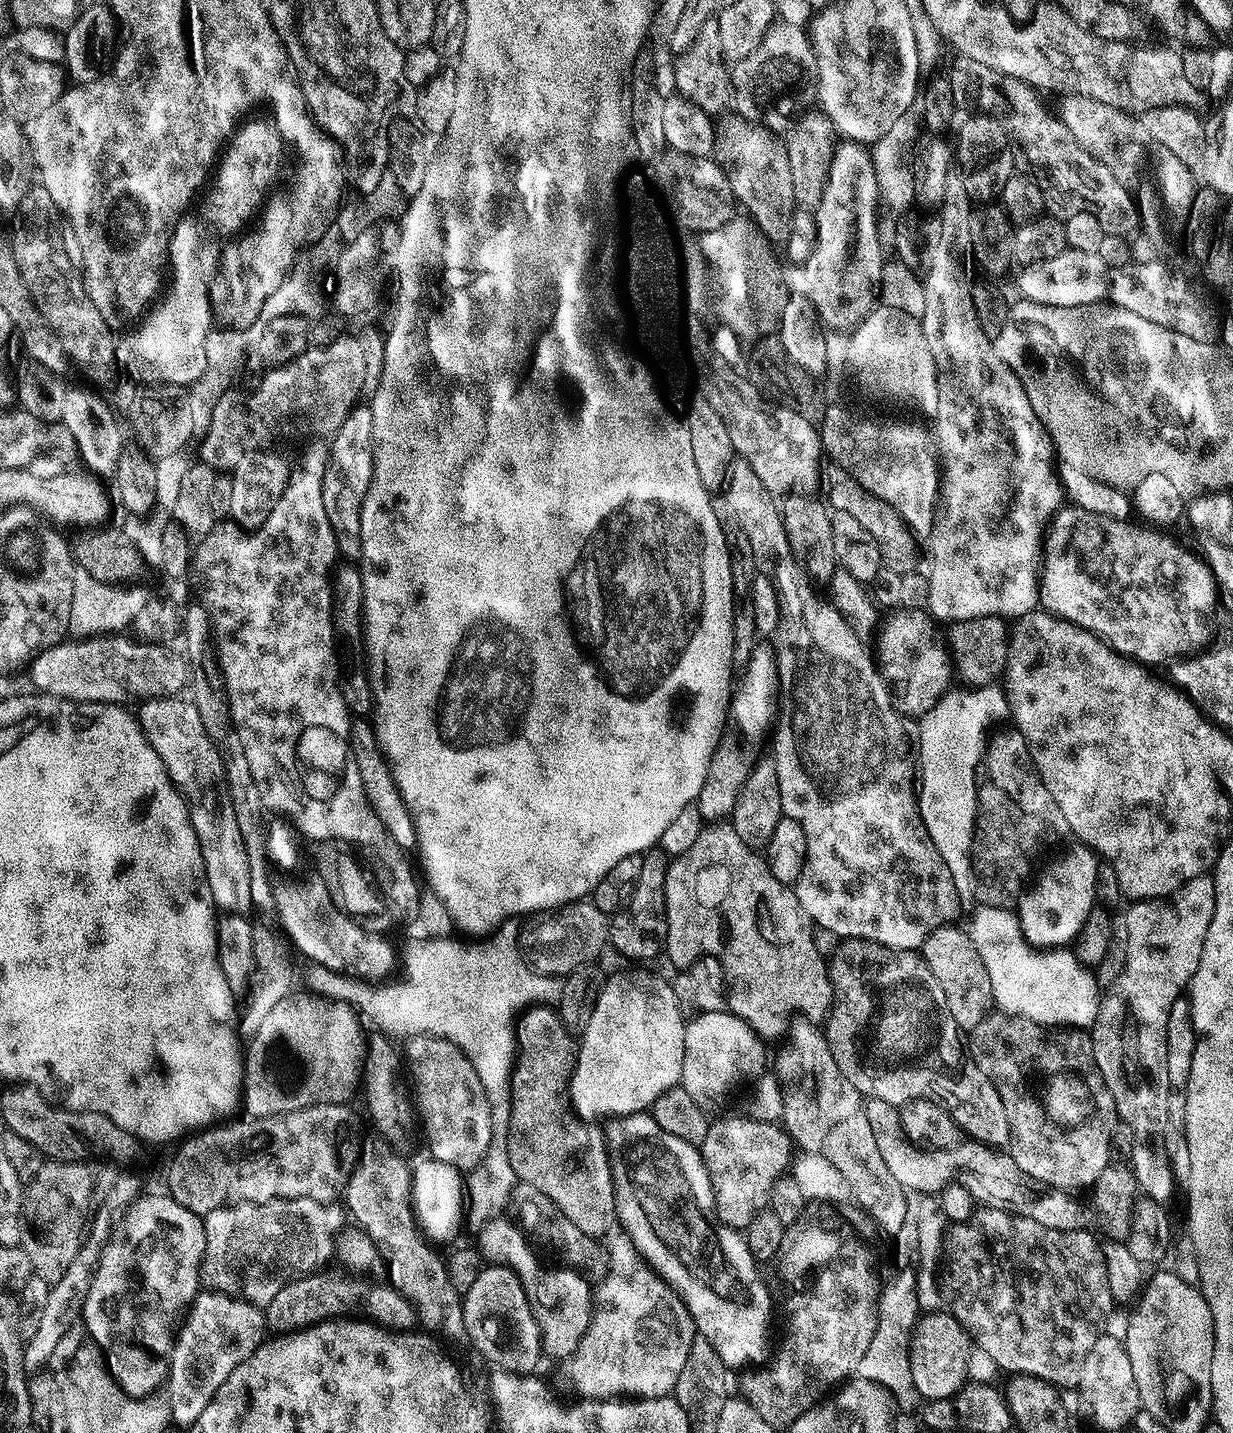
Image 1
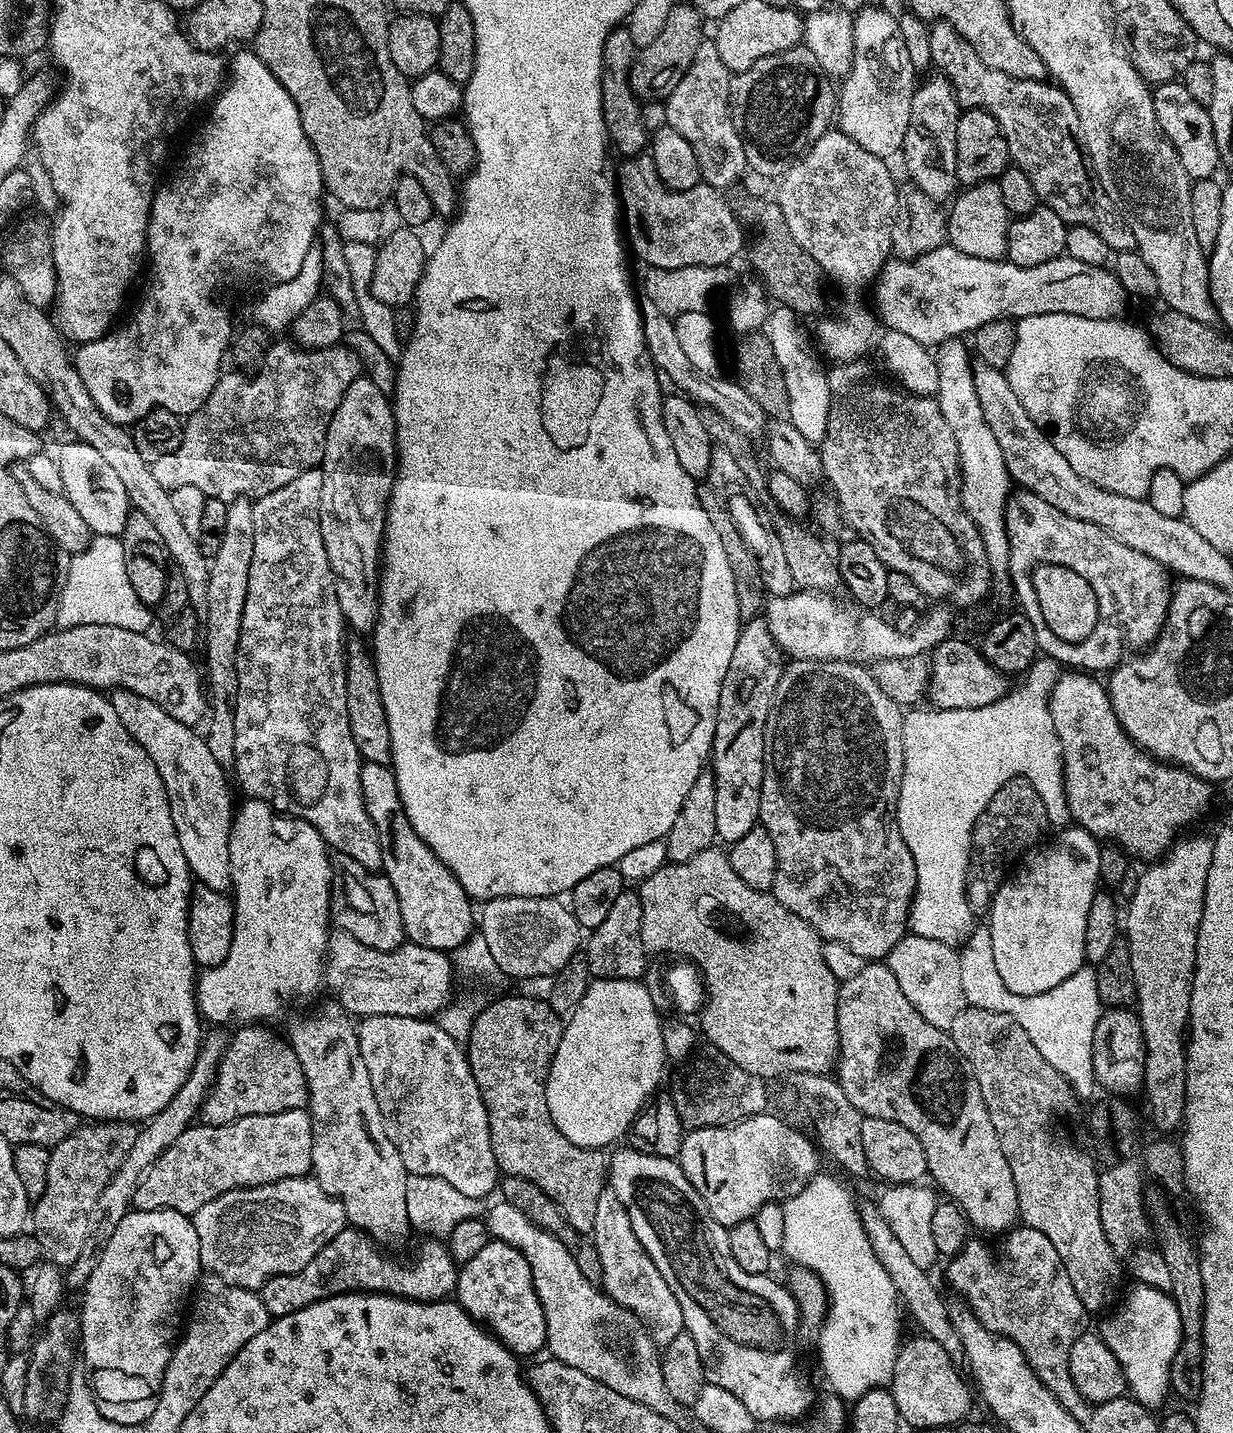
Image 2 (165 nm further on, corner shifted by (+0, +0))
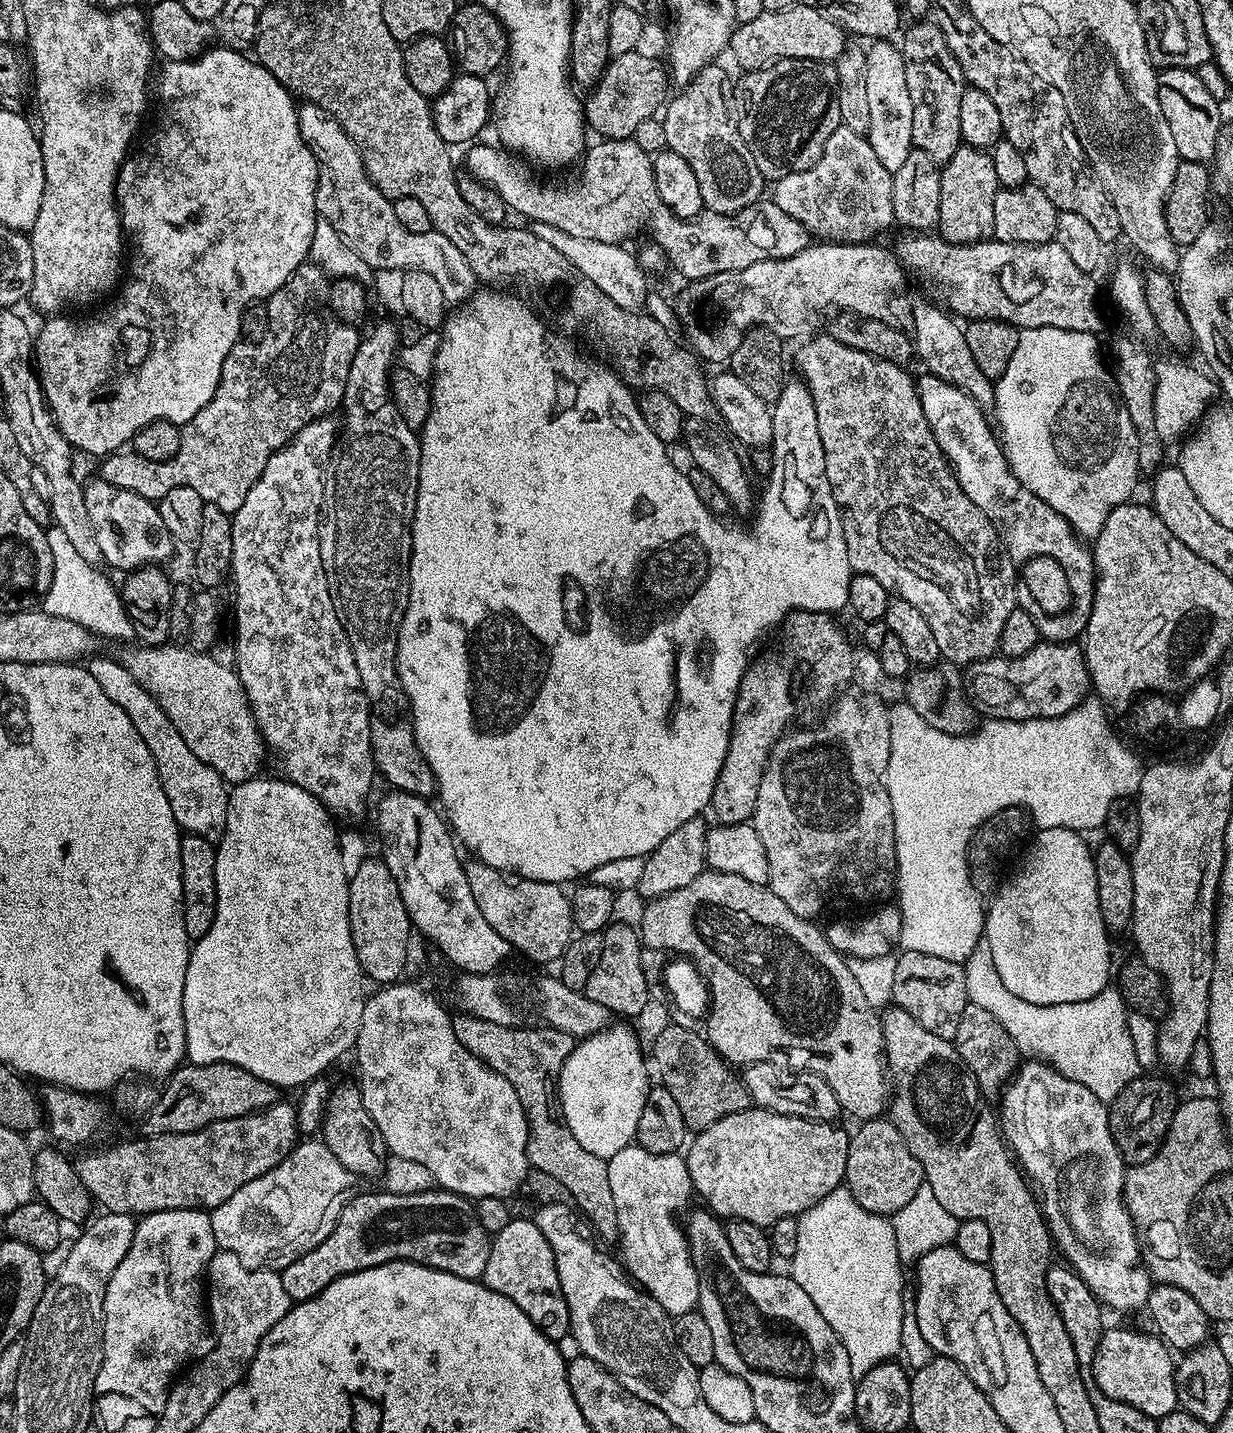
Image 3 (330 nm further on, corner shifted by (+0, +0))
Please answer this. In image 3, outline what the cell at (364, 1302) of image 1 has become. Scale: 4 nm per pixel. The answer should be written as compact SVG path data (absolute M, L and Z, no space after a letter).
M383 1190L364 1192L353 1195L348 1205L342 1210L334 1230L314 1250L302 1254L290 1266L279 1269L282 1286L286 1294L294 1302L309 1300L317 1296L330 1282L342 1278L351 1272L361 1272L374 1266L382 1266L395 1260L409 1260L415 1264L425 1264L434 1270L442 1270L446 1274L458 1274L458 1278L480 1280L486 1270L486 1261L490 1259L492 1236L478 1222L473 1201L456 1192L429 1190L418 1194L390 1194Z

